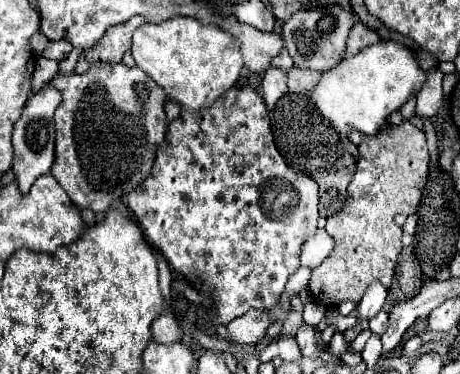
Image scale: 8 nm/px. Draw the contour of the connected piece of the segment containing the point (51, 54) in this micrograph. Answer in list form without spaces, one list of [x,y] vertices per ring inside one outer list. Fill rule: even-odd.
[[[59,40],[59,42],[49,42],[43,56],[49,60],[57,60],[61,62],[63,58],[67,58],[67,54],[71,52],[71,44],[67,40]]]

